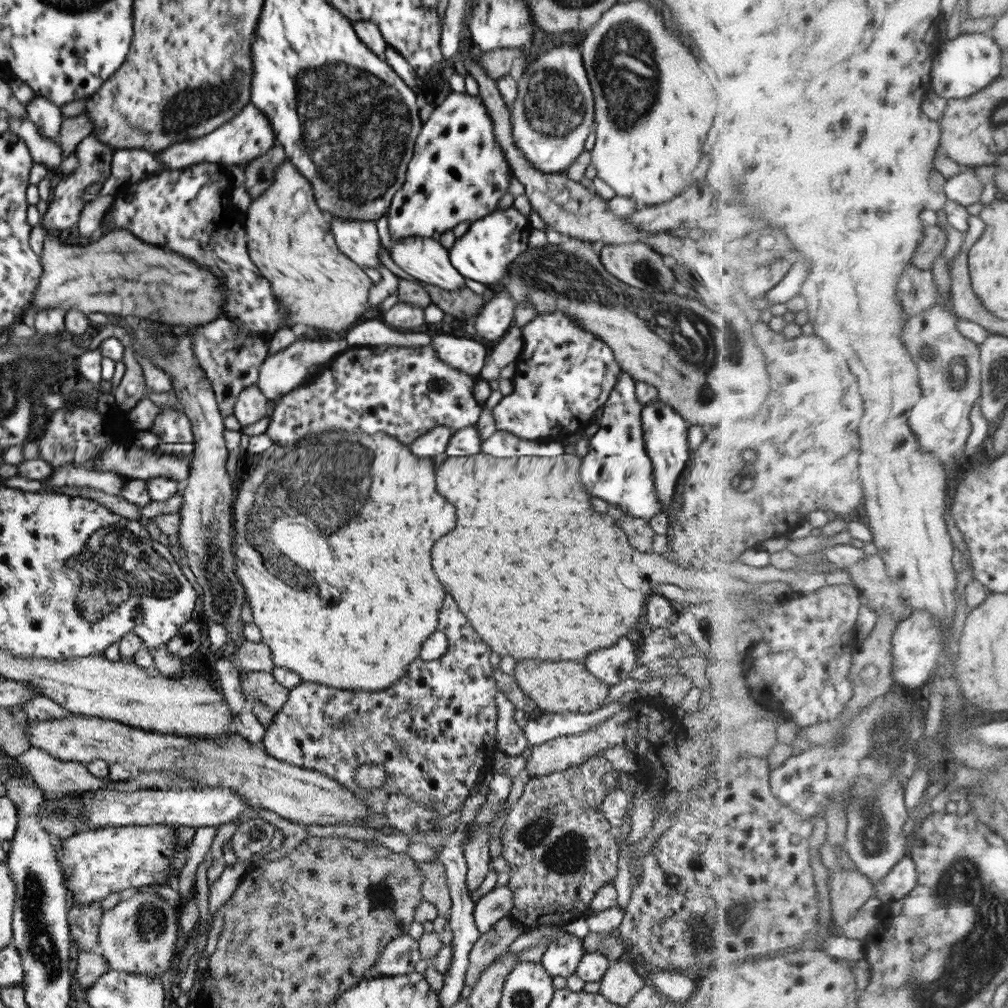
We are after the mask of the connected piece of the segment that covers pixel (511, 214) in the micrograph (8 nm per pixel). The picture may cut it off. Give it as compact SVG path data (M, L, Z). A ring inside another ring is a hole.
M513 206L495 208L491 213L470 223L467 231L454 240L447 251L449 262L463 278L491 287L505 278L509 264L528 247L530 229L527 217Z

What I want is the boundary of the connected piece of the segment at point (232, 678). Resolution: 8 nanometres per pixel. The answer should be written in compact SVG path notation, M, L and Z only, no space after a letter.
M218 657L214 669L219 680L219 688L221 688L223 699L236 717L243 704L245 704L245 698L243 698L238 680L238 672L228 659Z

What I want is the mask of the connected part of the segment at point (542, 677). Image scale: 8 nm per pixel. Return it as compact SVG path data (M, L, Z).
M514 662L513 679L541 712L591 713L602 707L609 685L589 674L581 662Z

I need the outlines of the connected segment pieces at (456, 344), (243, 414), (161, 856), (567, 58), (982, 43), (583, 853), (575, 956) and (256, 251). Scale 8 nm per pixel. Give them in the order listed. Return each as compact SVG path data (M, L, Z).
M434 333L429 345L443 363L472 377L479 376L487 356L485 346L471 338Z
M256 384L245 387L236 398L232 415L241 427L249 426L267 414L267 402L268 398Z
M171 825L107 826L80 832L54 843L68 894L77 904L91 904L125 888L145 888L167 881L171 869L170 855L178 844Z
M557 43L552 49L539 52L537 56L529 63L526 64L521 77L516 81L517 97L515 98L510 110L511 116L511 129L513 136L513 145L521 151L523 157L527 162L532 165L534 170L543 172L545 174L562 173L564 174L566 169L575 161L575 159L581 154L583 150L583 144L588 135L588 132L593 128L593 98L591 98L591 90L589 90L589 82L585 78L585 70L581 68L581 58L579 58L579 52L575 47L570 47L565 44Z
M991 32L965 33L945 40L939 47L932 66L932 90L943 98L969 98L983 90L1001 75L1004 49L997 44Z
M601 754L592 755L581 764L565 770L530 777L517 801L511 804L506 821L497 834L502 850L496 855L507 862L505 887L511 890L513 901L513 908L507 916L515 919L519 927L530 930L543 925L563 925L584 916L595 891L615 877L615 866L619 860L617 842L614 830L600 808L607 790L610 790L603 785L601 778L609 770L609 761Z
M563 931L559 932L557 941L542 953L541 963L547 974L566 978L575 972L583 953L581 940Z
M288 161L277 168L273 184L250 200L243 214L247 254L259 274L269 282L273 298L287 312L287 328L301 324L325 330L331 338L343 337L349 324L357 322L359 316L369 314L367 296L371 280L363 273L363 268L339 252L328 228L329 216L315 204L311 183Z

